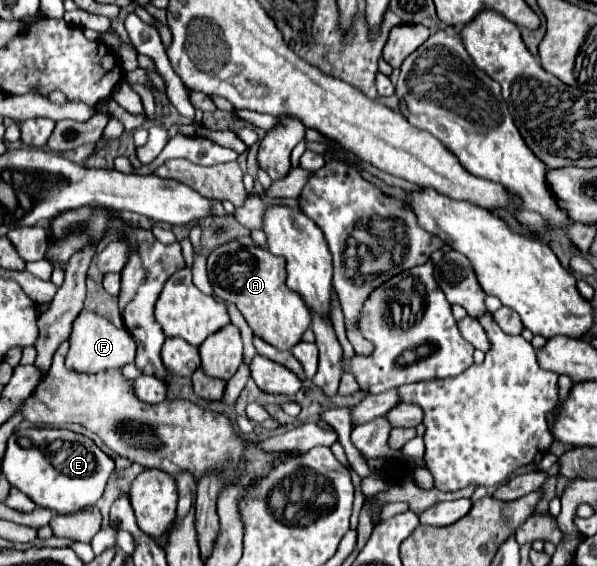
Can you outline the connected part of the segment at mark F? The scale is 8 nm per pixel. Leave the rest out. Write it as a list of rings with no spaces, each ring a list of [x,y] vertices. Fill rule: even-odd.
[[[85,308],[79,312],[79,316],[73,322],[73,330],[69,334],[69,352],[65,358],[65,366],[69,370],[91,374],[109,368],[123,368],[133,360],[135,360],[135,342],[125,328],[113,326],[113,322],[109,322],[105,316],[97,312]]]

